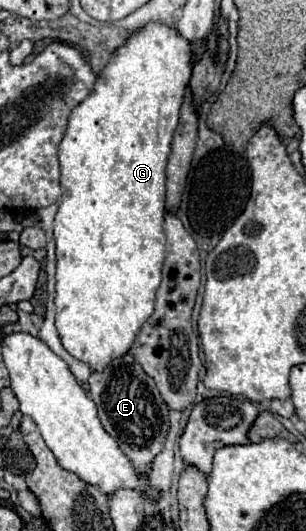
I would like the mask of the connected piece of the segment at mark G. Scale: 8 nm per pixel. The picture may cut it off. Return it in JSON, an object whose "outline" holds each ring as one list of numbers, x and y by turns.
{"outline":[[146,23,140,29,136,29,126,41,124,45,120,45,108,65,102,69,102,73,98,75,94,89,90,91,90,95,78,103,68,119,68,127,64,133,64,139,60,141,58,147,58,161,60,161,60,185,62,185,62,199,60,199,60,207,56,213,56,221,54,221,54,239,56,239,56,329,58,335,62,339,64,349,78,357,80,361,86,361,92,369,104,369,114,357,122,357,122,353,128,353,138,329,142,327,142,323,150,317,150,313,154,311,154,297,162,279,162,263,164,263,164,213,166,213,166,205,164,205,164,193,166,193,166,163,168,163,168,155,170,155,170,143,174,137,174,131,178,127,178,119,180,119,180,109,184,103,184,93,186,87,192,79,192,45,188,39,184,39,176,27,166,25,166,23]]}

